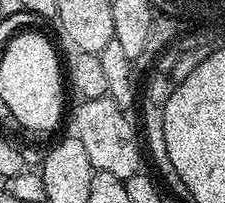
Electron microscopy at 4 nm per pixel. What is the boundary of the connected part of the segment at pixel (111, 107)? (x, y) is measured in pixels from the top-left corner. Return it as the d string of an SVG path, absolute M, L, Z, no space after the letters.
M109 95L101 98L93 98L92 100L79 100L76 103L76 108L69 112L69 120L71 116L71 128L69 128L70 135L77 138L77 142L82 142L85 146L85 151L89 154L89 162L92 169L97 172L104 172L105 174L113 174L122 180L133 178L133 174L137 174L144 167L145 156L141 151L141 136L135 128L131 125L131 120L128 113L121 107L117 106L117 102L113 102L113 98Z

